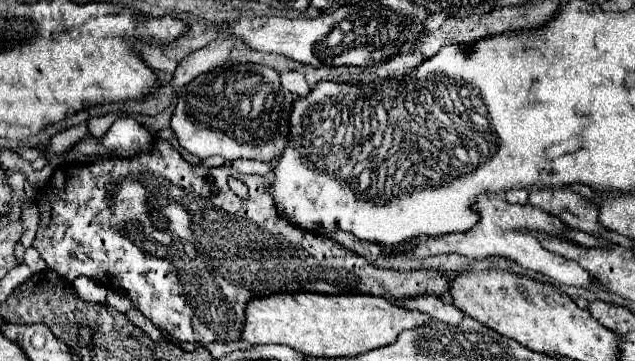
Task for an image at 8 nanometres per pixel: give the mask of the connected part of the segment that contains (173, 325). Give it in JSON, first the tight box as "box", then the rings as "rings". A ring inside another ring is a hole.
{"box":[33,136,447,342],"rings":[[[155,136],[153,144],[149,150],[145,150],[143,154],[137,154],[135,158],[101,158],[95,162],[65,162],[61,164],[53,176],[49,178],[47,186],[37,192],[37,208],[41,208],[41,202],[45,200],[45,194],[49,194],[49,204],[51,204],[51,220],[49,226],[41,226],[35,234],[33,240],[33,248],[39,252],[39,256],[45,260],[47,268],[59,272],[59,276],[63,276],[65,280],[73,282],[79,276],[87,276],[95,282],[99,282],[105,288],[117,288],[121,286],[133,306],[137,310],[141,310],[149,320],[155,322],[157,328],[163,328],[167,332],[171,332],[177,340],[183,342],[233,342],[241,338],[241,330],[243,330],[243,314],[245,314],[245,306],[251,298],[257,296],[265,296],[271,292],[323,292],[323,294],[375,294],[375,296],[391,296],[391,298],[407,298],[407,296],[417,296],[417,294],[439,294],[439,296],[447,296],[447,276],[441,272],[429,272],[429,270],[415,270],[415,272],[395,272],[395,270],[381,270],[377,266],[373,266],[371,262],[367,262],[365,258],[353,254],[351,250],[345,250],[341,244],[337,244],[335,240],[323,236],[323,234],[315,234],[309,230],[299,230],[297,226],[291,226],[291,222],[283,220],[281,214],[277,214],[277,206],[271,198],[271,194],[267,192],[267,186],[271,186],[271,176],[249,176],[249,174],[239,174],[233,170],[233,166],[219,166],[219,168],[207,168],[203,164],[189,164],[167,140]],[[235,176],[241,182],[247,184],[249,188],[249,198],[241,200],[237,198],[231,188],[227,186],[227,178]]]}

